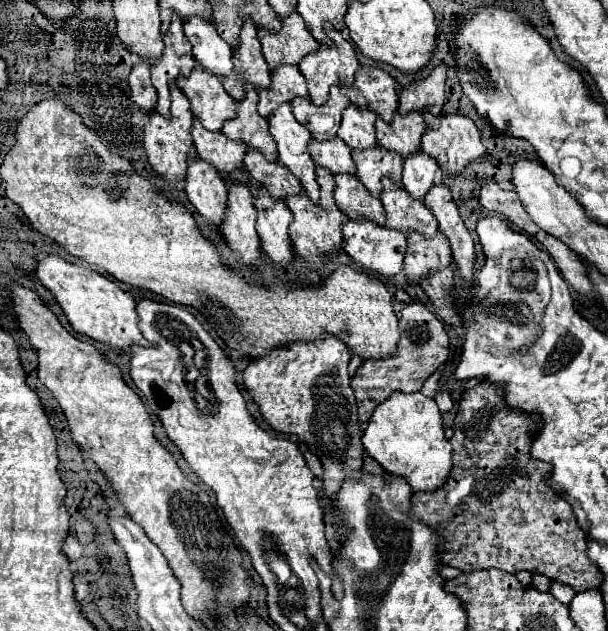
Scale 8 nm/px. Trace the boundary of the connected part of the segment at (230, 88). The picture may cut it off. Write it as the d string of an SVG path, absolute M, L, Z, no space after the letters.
M243 19L239 47L233 51L233 77L223 79L225 91L233 99L243 99L243 85L253 83L255 87L269 87L269 65L261 55L261 43L257 41L257 27L251 19Z

